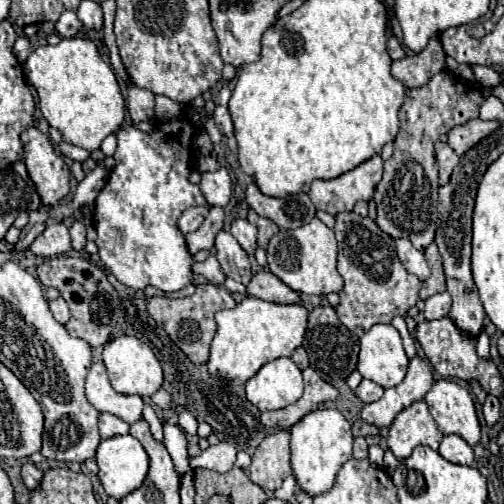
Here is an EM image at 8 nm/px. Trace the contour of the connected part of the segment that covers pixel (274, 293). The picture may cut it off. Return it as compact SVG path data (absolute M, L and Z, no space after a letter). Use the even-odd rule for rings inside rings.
M260 271L258 275L254 275L252 281L246 287L246 293L252 295L252 297L258 297L258 299L272 301L272 303L282 303L282 305L300 303L300 295L296 291L292 291L288 285L284 285L270 271Z

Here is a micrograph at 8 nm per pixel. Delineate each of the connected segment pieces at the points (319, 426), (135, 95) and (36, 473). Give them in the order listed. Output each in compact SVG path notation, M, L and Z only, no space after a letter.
M318 407L300 419L292 427L290 451L292 451L292 473L304 493L316 497L334 487L338 469L352 457L352 431L346 417L336 409Z
M134 83L126 85L126 109L130 113L132 123L154 121L154 93L136 87Z
M26 463L24 467L22 467L22 479L24 479L24 485L30 489L30 491L34 491L38 485L40 485L40 481L42 481L42 471L40 469L36 469L34 465L30 465L30 463Z

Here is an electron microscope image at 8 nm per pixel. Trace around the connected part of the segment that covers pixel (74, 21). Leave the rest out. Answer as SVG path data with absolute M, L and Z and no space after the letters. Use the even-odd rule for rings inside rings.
M64 11L64 15L60 15L60 19L56 21L56 33L60 37L76 37L80 27L82 23L74 11Z

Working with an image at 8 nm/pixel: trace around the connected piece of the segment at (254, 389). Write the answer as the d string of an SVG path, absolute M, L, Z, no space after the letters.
M280 357L266 363L246 383L246 395L260 411L282 409L296 403L302 389L302 371L290 357Z

